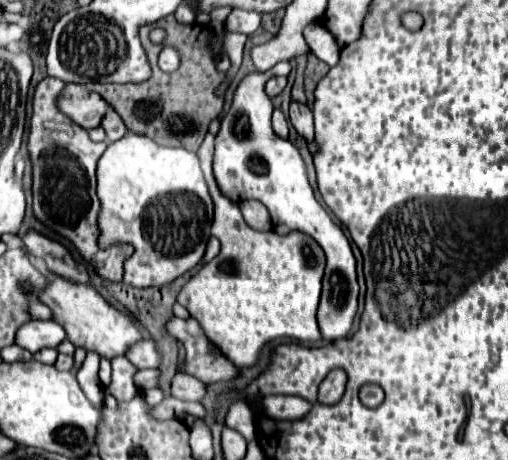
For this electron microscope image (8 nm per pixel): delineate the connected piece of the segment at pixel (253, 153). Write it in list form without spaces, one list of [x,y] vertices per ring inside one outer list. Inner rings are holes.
[[[281,61],[267,72],[251,72],[239,82],[233,94],[233,102],[227,114],[223,116],[221,128],[215,136],[213,172],[219,190],[225,194],[225,198],[237,202],[253,198],[263,202],[271,214],[273,230],[277,234],[287,234],[289,230],[301,230],[319,242],[319,246],[327,256],[327,268],[323,276],[323,292],[317,310],[317,322],[323,340],[335,341],[349,334],[357,312],[359,286],[355,276],[355,256],[343,230],[315,200],[313,188],[307,180],[305,162],[299,150],[289,140],[279,138],[271,130],[273,104],[265,94],[265,84],[271,77],[288,76],[292,68],[290,61]]]

